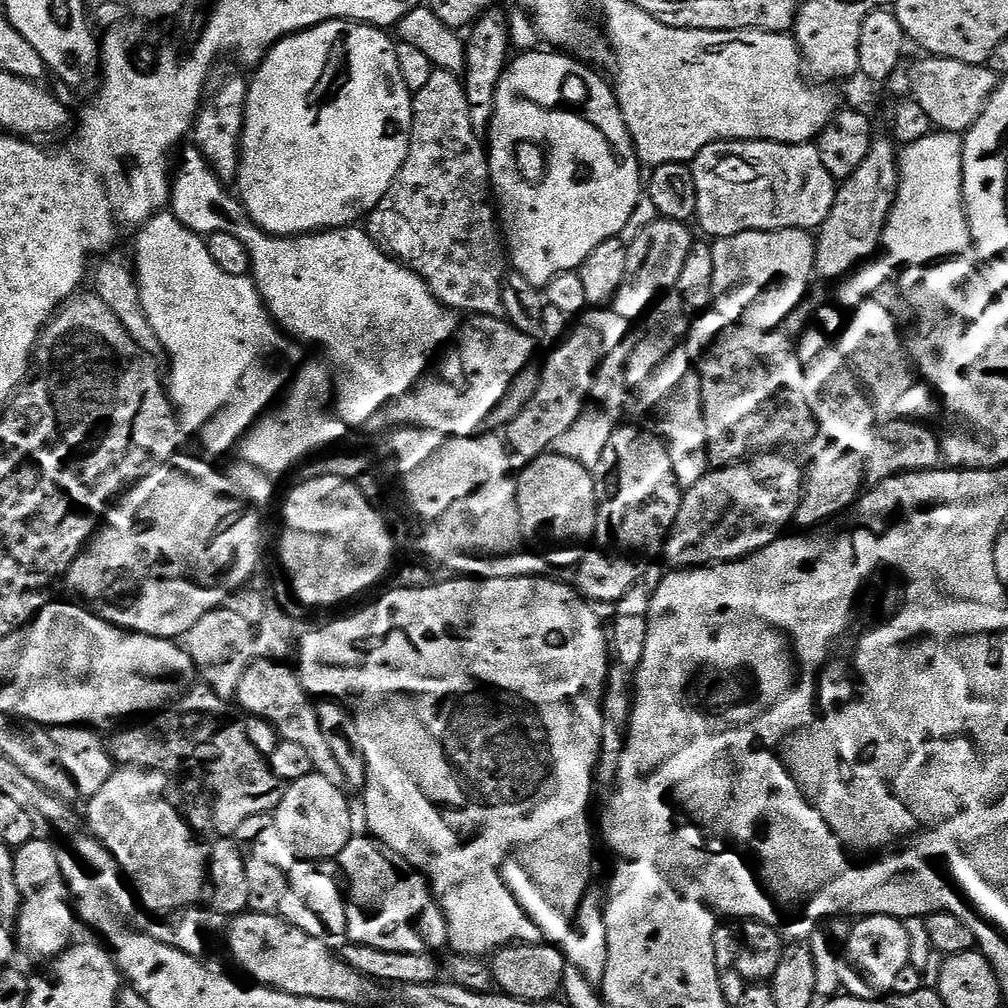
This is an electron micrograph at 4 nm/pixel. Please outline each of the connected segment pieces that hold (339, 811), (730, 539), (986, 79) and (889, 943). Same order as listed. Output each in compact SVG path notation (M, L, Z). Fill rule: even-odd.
M315 772L306 778L291 781L283 791L280 804L274 813L281 845L287 851L292 850L297 855L296 858L304 862L324 862L326 858L337 859L354 832L350 808L343 794L346 795L335 781L323 778Z
M716 468L701 478L697 485L685 491L680 498L678 518L664 542L663 559L672 563L676 570L703 568L713 562L743 560L758 550L780 539L787 524L796 519L800 501L800 485L793 480L732 480L732 468Z
M931 50L921 53L916 60L914 81L918 98L922 98L926 110L930 110L933 121L950 128L967 129L968 125L976 121L976 115L984 107L992 89L996 87L997 69L987 60L971 60L949 52Z
M866 916L855 921L852 933L842 950L840 963L840 987L847 995L859 1000L879 1000L892 991L896 975L913 959L912 936L907 932L905 921L895 920L892 916Z

